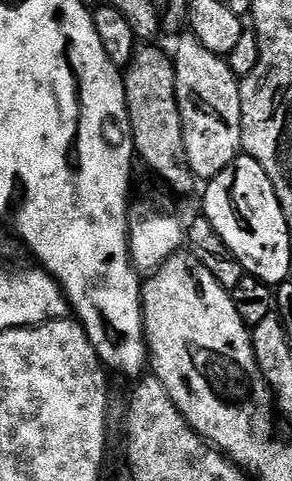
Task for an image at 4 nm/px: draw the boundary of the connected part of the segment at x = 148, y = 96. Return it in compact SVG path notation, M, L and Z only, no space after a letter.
M144 44L123 71L124 91L128 105L128 129L136 146L139 161L144 161L166 185L180 194L188 194L198 185L190 168L182 136L182 120L176 99L176 63L171 53Z

